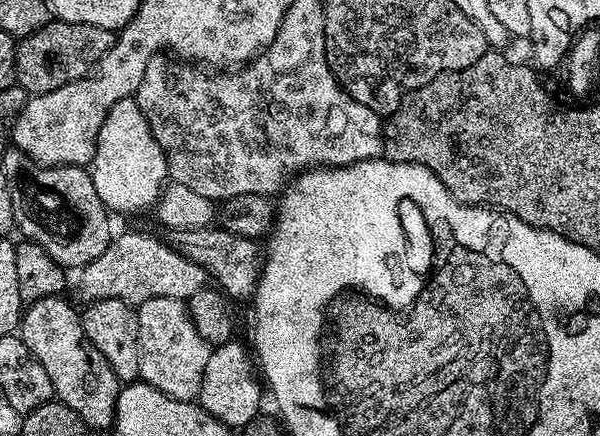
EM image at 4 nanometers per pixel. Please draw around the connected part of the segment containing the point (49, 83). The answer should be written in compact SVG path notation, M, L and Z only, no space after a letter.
M50 20L42 28L38 28L38 32L17 41L16 85L26 88L32 96L54 92L54 88L62 88L62 84L70 84L86 77L96 61L111 48L113 41L113 31L106 28Z

